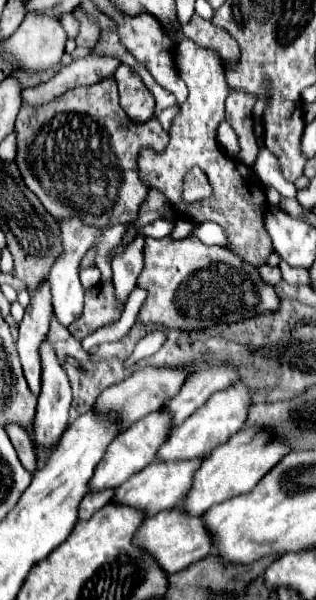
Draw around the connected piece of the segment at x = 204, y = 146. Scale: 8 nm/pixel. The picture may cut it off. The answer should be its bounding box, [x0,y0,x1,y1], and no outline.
[140,39,274,267]

